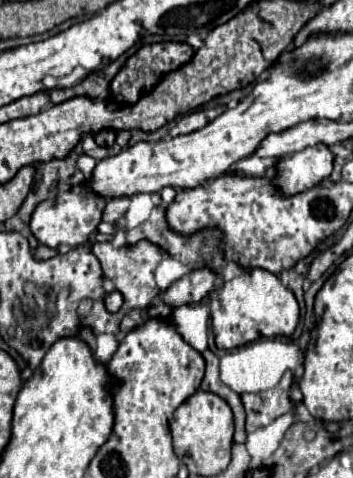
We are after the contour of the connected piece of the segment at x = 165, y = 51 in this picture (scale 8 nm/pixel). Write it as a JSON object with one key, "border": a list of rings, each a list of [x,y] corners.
{"border":[[[153,43],[153,45],[143,45],[133,57],[127,59],[127,63],[119,69],[119,73],[113,77],[109,89],[111,89],[111,101],[123,103],[123,105],[133,105],[139,101],[141,95],[147,95],[167,73],[179,69],[183,63],[189,63],[193,57],[193,47],[187,43]]]}

